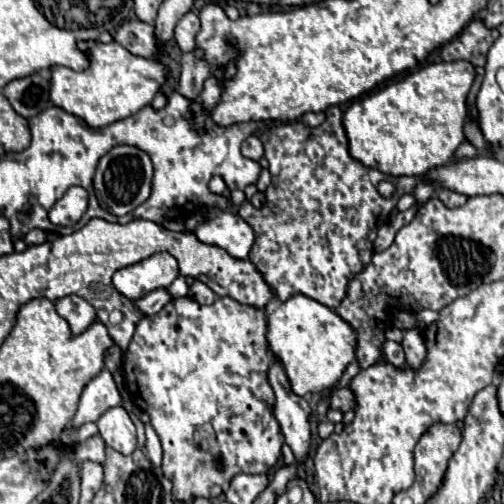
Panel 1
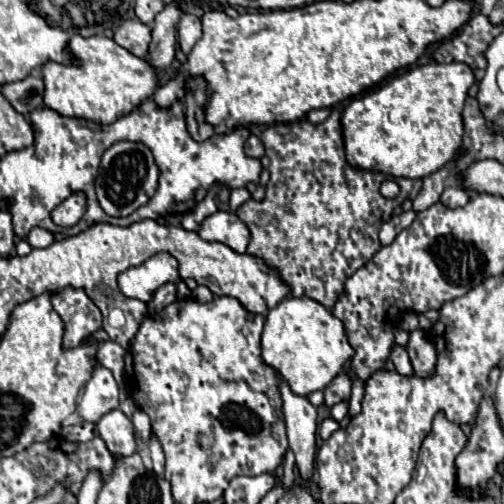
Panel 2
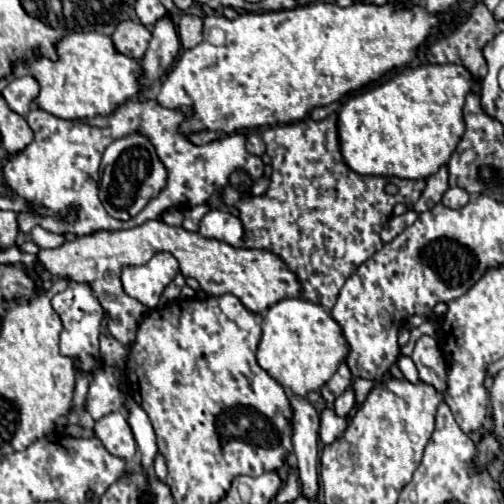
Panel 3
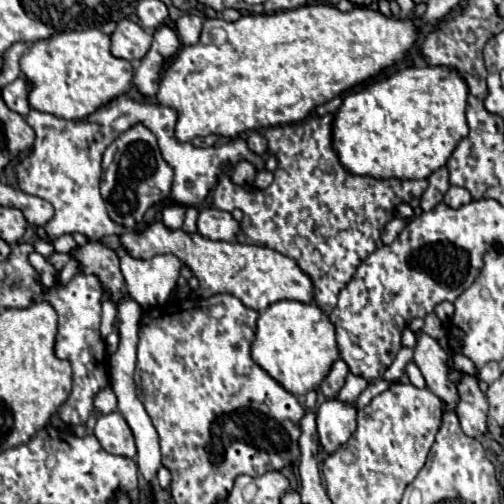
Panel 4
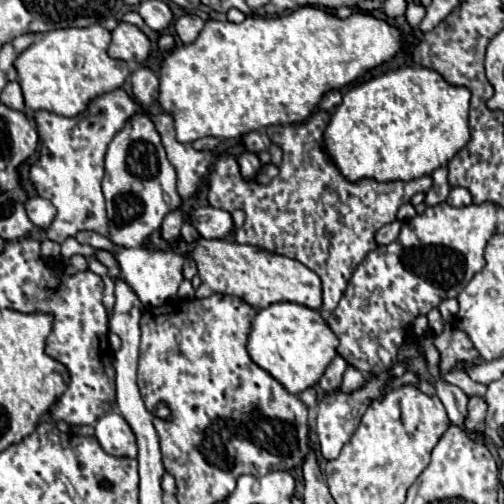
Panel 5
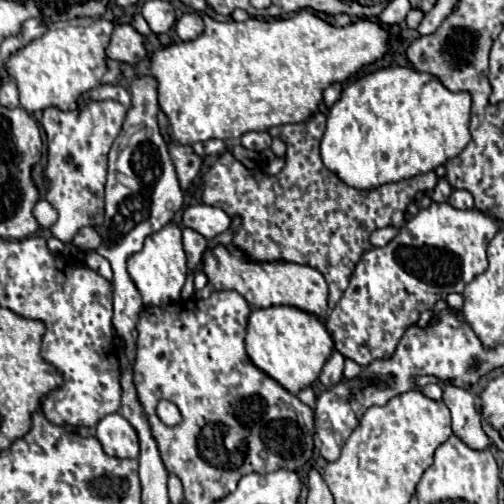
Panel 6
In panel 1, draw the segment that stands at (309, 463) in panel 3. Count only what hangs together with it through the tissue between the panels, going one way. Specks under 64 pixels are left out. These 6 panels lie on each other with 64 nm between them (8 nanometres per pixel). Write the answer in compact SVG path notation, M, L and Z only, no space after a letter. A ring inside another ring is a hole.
M280 362L272 364L268 382L276 394L276 404L272 412L282 428L286 444L292 448L300 464L304 464L308 460L312 446L312 422L310 422L312 406L302 396L292 392Z

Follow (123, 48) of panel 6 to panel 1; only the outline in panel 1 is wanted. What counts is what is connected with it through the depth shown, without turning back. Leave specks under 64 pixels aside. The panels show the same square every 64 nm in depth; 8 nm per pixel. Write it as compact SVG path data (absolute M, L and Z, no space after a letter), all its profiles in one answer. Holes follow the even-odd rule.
M128 20L124 22L116 34L114 40L122 44L128 52L142 58L154 58L158 52L158 44L154 38L154 26L140 22L140 20Z

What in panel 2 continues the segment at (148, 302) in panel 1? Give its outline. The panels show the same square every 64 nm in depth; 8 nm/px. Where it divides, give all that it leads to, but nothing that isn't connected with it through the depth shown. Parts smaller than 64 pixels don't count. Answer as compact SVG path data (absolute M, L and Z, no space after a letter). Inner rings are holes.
M172 282L172 284L165 284L161 288L157 290L154 294L154 298L152 301L147 303L148 310L151 313L160 312L169 304L175 302L177 300L176 296L176 282Z

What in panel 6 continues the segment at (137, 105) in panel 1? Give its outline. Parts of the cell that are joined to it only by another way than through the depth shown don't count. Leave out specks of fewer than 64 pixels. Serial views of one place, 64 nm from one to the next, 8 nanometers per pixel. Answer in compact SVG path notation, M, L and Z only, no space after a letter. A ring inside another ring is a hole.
M104 18L60 22L44 32L40 38L20 48L20 52L14 52L8 58L6 72L18 86L22 108L30 114L40 112L48 106L72 110L82 92L100 84L114 84L120 76L120 64L112 62L104 52L110 42L112 30L114 22Z

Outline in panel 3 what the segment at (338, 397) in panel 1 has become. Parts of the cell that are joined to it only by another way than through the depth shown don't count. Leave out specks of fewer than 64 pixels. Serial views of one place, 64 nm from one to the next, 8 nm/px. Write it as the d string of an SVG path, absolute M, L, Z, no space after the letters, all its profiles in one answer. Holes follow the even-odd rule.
M342 362L342 364L338 366L336 374L322 386L320 394L322 394L322 398L324 398L328 404L332 404L332 402L350 386L350 382L352 382L352 374L350 374L348 366Z

